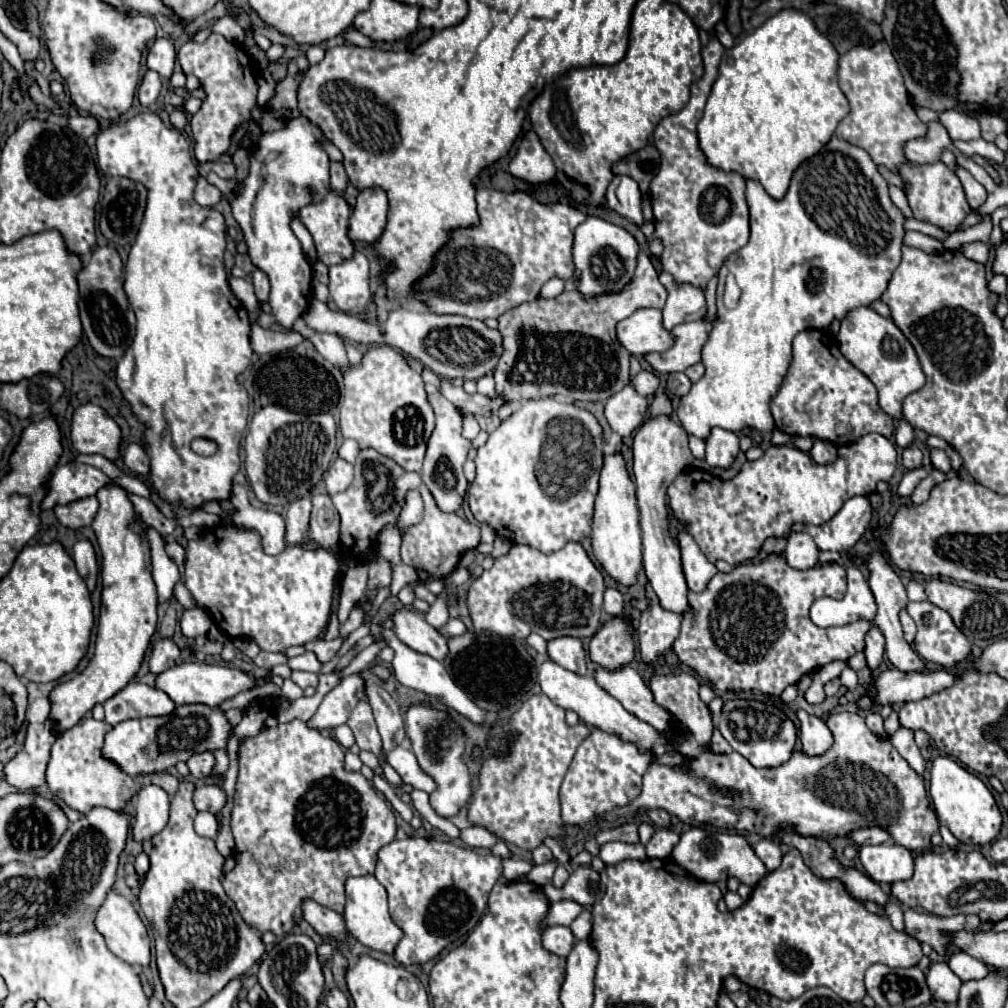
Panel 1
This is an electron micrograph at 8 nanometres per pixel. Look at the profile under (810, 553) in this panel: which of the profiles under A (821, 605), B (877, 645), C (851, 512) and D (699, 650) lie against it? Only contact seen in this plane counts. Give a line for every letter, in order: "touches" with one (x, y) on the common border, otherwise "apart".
A: apart
B: apart
C: touches (813, 540)
D: touches (794, 567)

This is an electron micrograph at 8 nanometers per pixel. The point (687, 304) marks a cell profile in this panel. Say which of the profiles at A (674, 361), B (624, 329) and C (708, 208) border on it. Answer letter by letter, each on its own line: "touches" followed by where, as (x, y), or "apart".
A: touches (686, 322)
B: touches (662, 322)
C: touches (680, 284)

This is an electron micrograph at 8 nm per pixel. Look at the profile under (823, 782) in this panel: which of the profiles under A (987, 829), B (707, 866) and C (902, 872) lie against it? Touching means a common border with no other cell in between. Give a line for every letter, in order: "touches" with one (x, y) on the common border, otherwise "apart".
A: touches (937, 817)
B: touches (706, 826)
C: touches (904, 847)

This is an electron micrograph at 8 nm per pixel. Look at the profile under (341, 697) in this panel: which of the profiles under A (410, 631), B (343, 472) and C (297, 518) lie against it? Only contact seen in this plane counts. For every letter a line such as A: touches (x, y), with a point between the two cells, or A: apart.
A: apart
B: apart
C: apart

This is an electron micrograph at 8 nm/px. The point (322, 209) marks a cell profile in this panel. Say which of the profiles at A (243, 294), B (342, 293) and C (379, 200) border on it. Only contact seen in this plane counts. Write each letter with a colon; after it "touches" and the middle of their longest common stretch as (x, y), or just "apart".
A: apart
B: touches (343, 261)
C: touches (347, 228)

